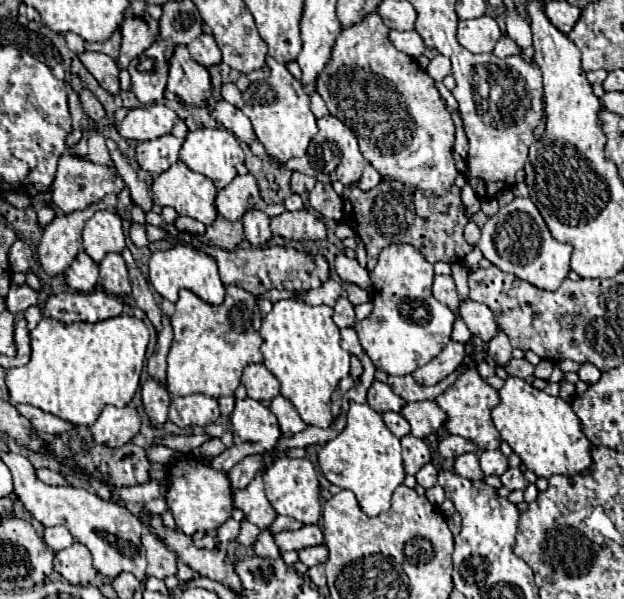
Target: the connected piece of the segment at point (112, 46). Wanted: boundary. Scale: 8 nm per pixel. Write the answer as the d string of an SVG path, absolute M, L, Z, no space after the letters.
M115 31L107 41L103 41L103 43L87 43L85 47L87 47L87 51L105 53L105 55L109 55L111 59L117 61L117 57L119 57L119 47L121 47L121 33Z

